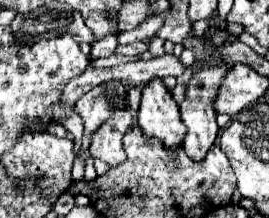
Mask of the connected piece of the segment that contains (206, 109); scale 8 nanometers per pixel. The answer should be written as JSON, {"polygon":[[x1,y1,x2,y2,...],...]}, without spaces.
{"polygon":[[218,63,214,67,204,65,200,71,196,71,192,75,192,79,186,85,186,99,180,103,180,113,182,113,182,121,188,129,186,137,184,137,184,151,192,161,202,161,208,153,208,149,214,145,216,137,218,137,218,125,216,125,216,109,214,109,214,99,216,93,220,89,220,81,224,79,224,73,228,71,226,63]]}

